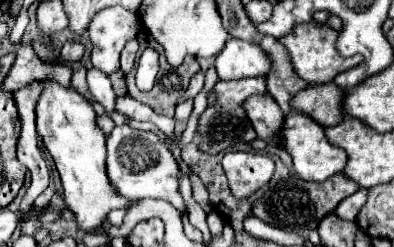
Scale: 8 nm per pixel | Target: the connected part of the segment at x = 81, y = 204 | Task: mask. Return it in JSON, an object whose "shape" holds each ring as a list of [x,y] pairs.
{"shape":[[[44,82],[44,92],[36,106],[36,128],[46,150],[54,158],[54,164],[62,178],[64,204],[74,212],[80,230],[100,230],[110,210],[130,204],[116,192],[116,188],[112,188],[112,182],[108,180],[106,136],[96,126],[96,112],[84,96],[80,96],[74,88],[64,88],[56,82]]]}

